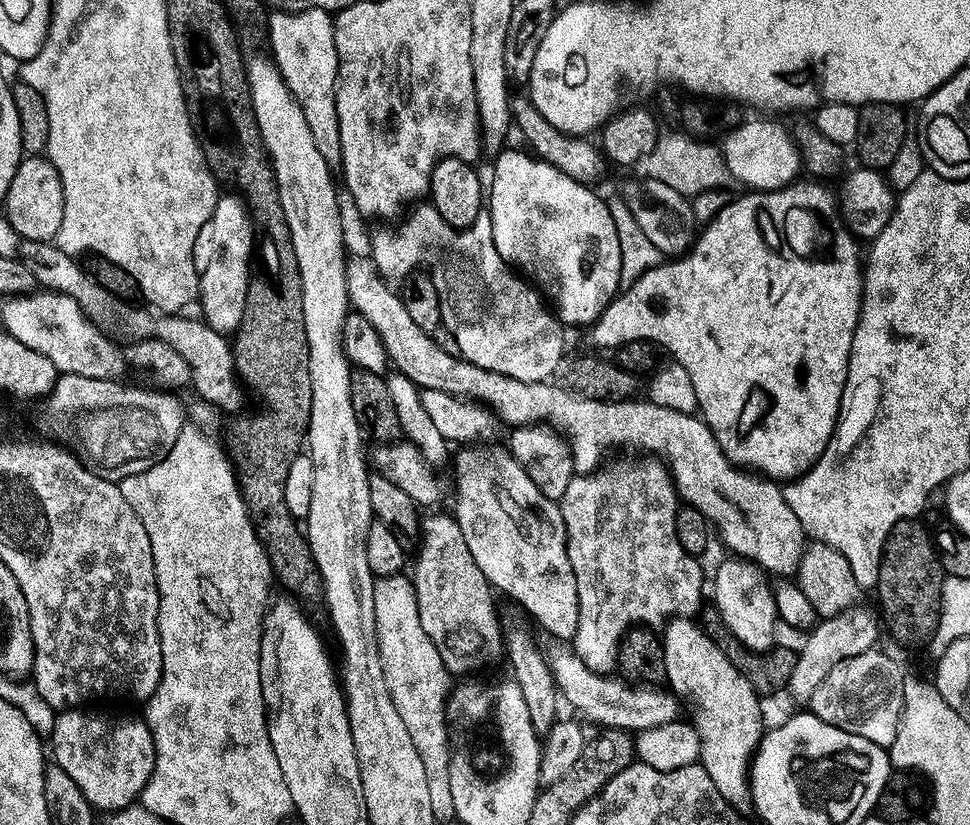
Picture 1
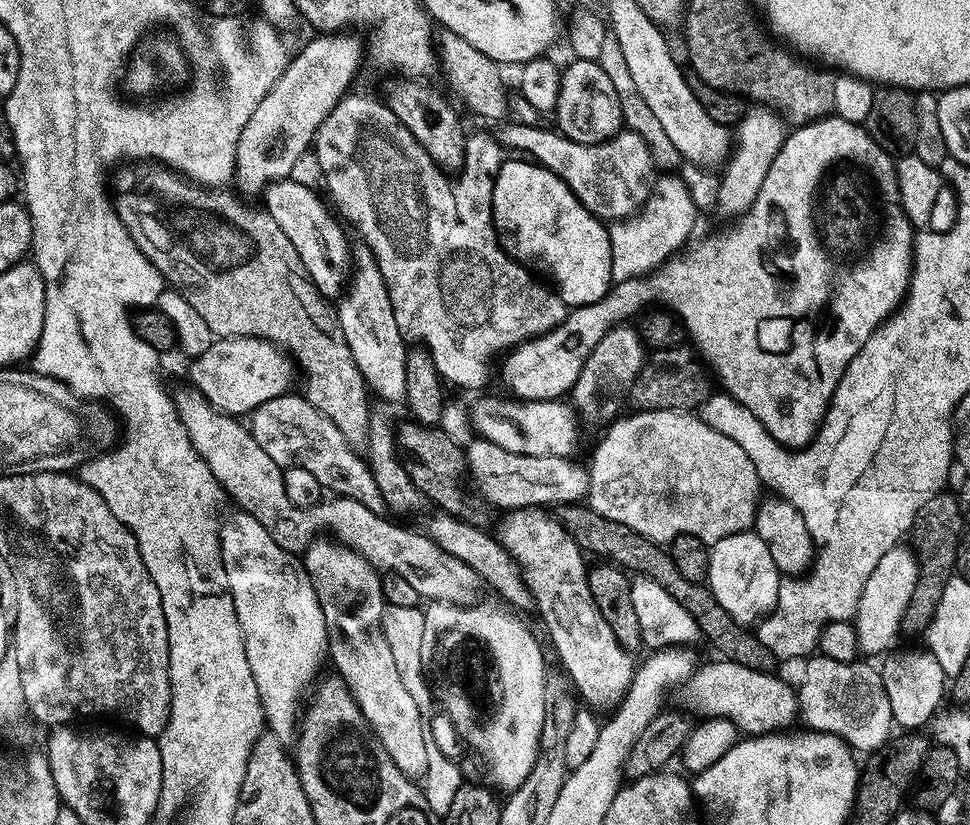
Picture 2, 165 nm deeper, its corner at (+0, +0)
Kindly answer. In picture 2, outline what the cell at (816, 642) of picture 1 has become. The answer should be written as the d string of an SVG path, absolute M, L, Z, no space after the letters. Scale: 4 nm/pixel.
M908 546L886 550L886 554L882 554L882 559L878 561L878 566L870 570L870 578L866 578L866 586L862 586L862 598L854 617L861 653L869 652L870 655L879 657L896 644L896 635L901 635L906 606L914 594L919 573L920 566L916 563L915 551Z

